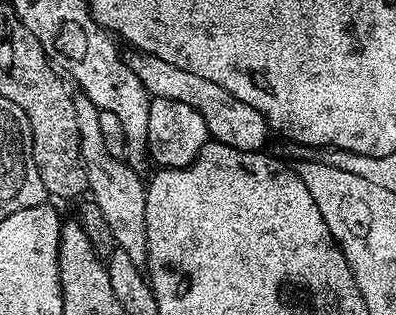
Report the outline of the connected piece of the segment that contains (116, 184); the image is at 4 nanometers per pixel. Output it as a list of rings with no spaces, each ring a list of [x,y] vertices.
[[[84,94],[73,95],[75,122],[79,125],[79,149],[81,164],[85,170],[85,180],[89,183],[88,194],[103,213],[103,221],[114,235],[117,247],[144,268],[147,264],[147,205],[145,204],[146,180],[134,171],[124,159],[111,157],[107,144],[103,142],[103,132],[99,129],[99,108]]]

